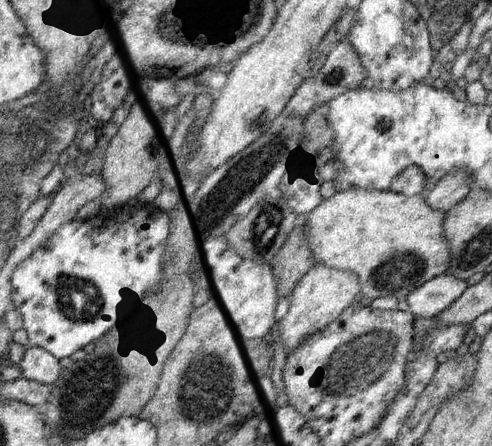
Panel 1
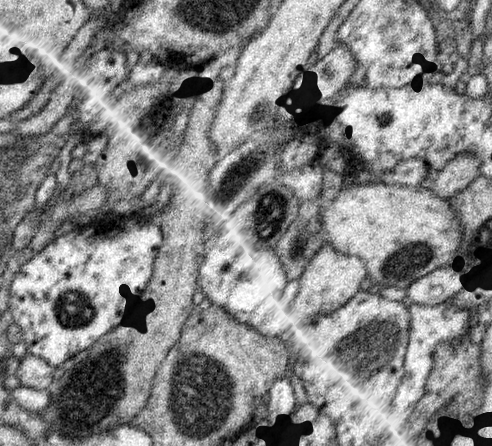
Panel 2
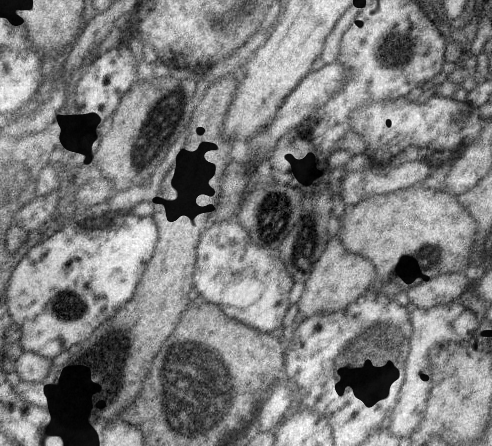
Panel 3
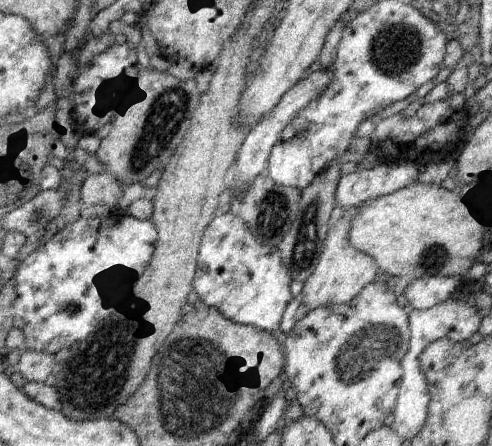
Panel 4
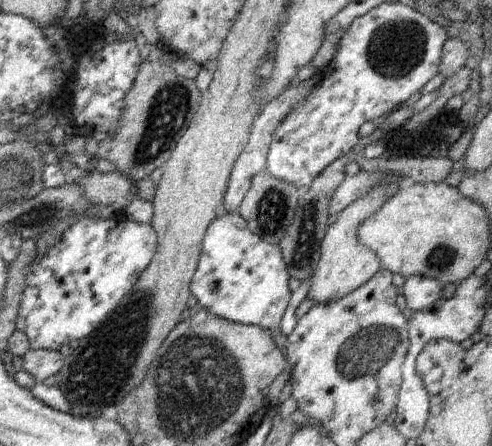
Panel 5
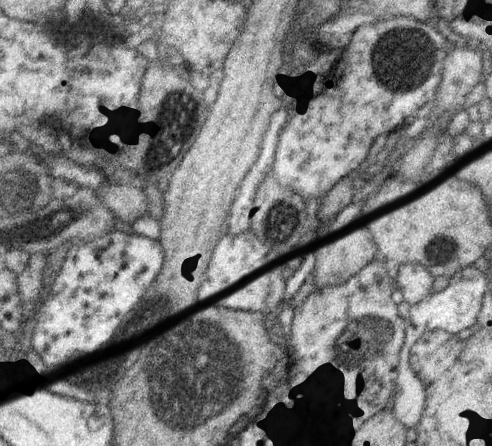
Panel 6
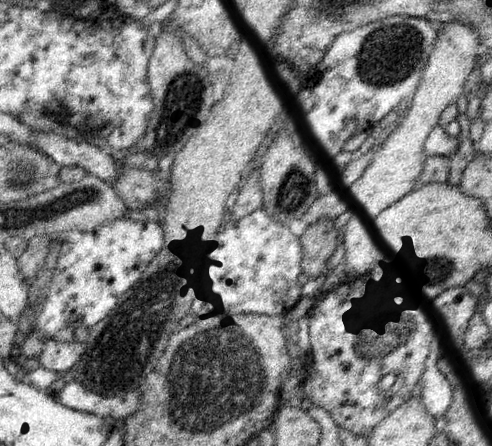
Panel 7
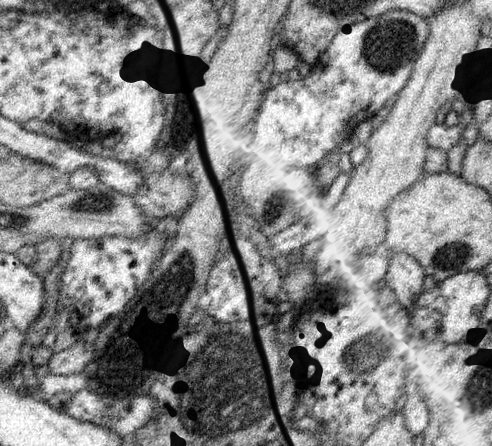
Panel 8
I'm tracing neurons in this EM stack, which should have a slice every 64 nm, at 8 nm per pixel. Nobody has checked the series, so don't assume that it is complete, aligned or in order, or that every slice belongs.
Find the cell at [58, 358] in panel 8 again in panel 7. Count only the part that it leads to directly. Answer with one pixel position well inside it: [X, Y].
[59, 356]

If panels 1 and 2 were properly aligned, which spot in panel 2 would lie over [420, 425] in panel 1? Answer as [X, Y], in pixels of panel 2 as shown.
[420, 419]

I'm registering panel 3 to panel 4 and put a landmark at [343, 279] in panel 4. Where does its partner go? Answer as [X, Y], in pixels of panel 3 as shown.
[343, 279]

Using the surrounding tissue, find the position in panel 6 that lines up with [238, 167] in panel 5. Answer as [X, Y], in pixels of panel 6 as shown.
[246, 181]

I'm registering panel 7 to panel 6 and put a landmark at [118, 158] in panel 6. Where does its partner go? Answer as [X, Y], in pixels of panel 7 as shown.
[121, 143]

